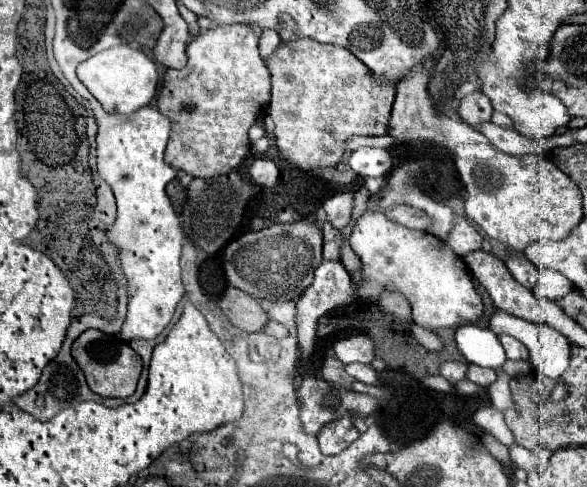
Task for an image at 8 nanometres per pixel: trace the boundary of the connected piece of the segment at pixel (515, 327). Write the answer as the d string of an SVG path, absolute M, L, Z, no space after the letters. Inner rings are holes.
M503 312L493 314L493 332L495 334L509 334L521 340L529 352L531 352L531 364L541 370L545 376L559 380L569 364L571 344L569 340L559 334L557 330L545 326L545 324L533 324L521 318L513 318ZM503 326L507 328L503 328Z

